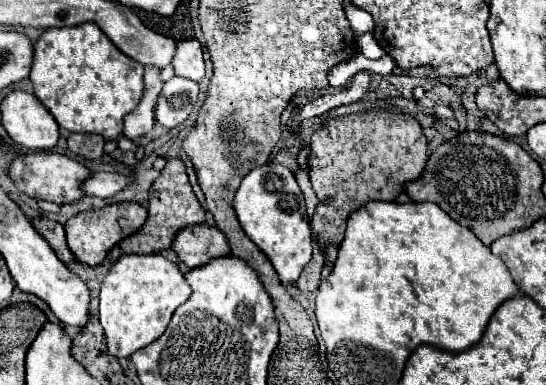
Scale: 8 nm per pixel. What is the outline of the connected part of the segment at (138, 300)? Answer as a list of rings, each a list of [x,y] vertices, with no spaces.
[[[123,255],[113,263],[101,285],[99,321],[105,329],[109,353],[129,357],[133,351],[153,343],[165,331],[173,311],[191,295],[179,267],[163,255]]]

